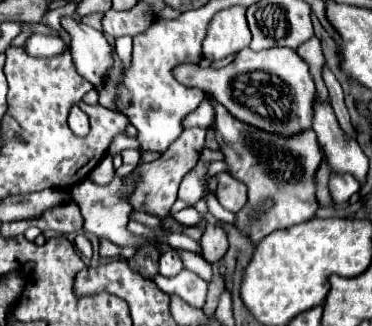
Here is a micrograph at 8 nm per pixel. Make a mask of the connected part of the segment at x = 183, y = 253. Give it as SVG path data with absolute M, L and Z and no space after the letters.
M175 248L179 252L179 258L183 260L183 266L193 270L197 276L205 278L207 282L211 282L211 268L209 264L203 260L203 256L195 254L195 252L189 252L189 250L181 250L181 248Z

